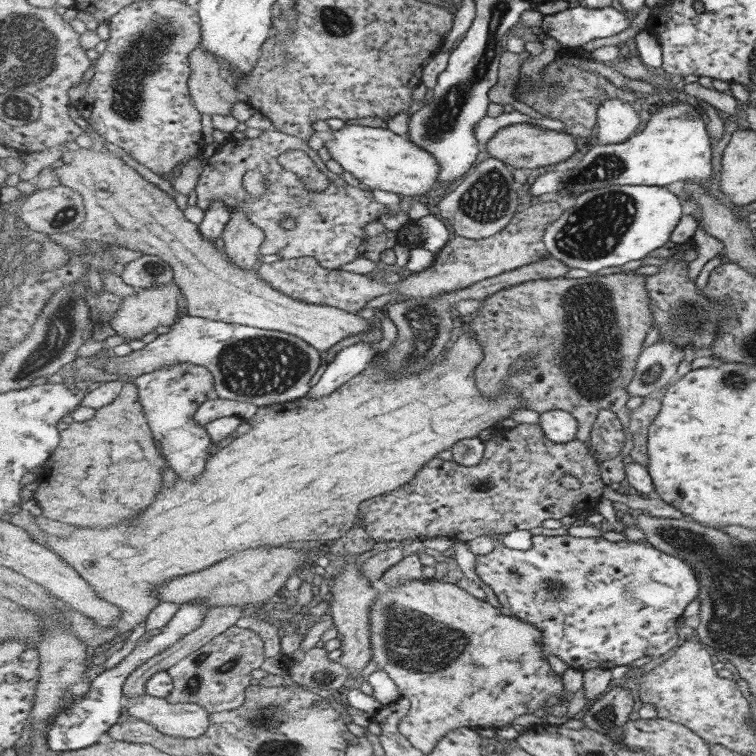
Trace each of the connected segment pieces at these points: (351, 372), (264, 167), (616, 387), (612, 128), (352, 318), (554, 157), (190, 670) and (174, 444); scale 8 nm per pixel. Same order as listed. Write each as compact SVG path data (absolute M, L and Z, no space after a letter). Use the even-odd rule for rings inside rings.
M357 342L339 351L334 359L326 366L320 380L308 392L311 397L323 397L331 394L349 379L356 377L373 362L377 354L373 344Z
M281 130L264 131L254 138L245 137L241 140L230 138L225 144L220 145L218 151L205 161L205 168L196 194L196 205L204 212L209 211L215 203L226 205L232 214L235 210L244 211L247 219L266 232L266 242L260 251L262 256L277 254L282 259L317 257L319 263L331 270L341 270L345 264L360 257L359 246L369 238L365 232L365 226L369 222L379 222L379 220L384 222L387 218L394 216L394 212L385 204L378 202L368 189L362 186L351 186L343 180L341 175L337 176L327 170L325 162L321 160L317 150L313 150L309 146L307 140L285 134ZM288 150L302 150L312 160L316 169L327 176L329 184L322 192L310 192L309 188L305 186L303 178L299 178L299 174L295 174L295 170L287 170L287 166L283 166L283 154L287 154ZM249 171L262 171L262 174L269 179L269 190L264 196L254 198L244 186L244 178ZM285 219L295 219L296 228L289 230L284 228L281 222Z
M635 270L585 278L541 278L505 288L489 296L479 316L469 326L472 334L479 336L479 340L487 348L487 358L479 366L475 376L479 380L478 387L481 393L485 397L501 397L495 394L511 389L515 390L513 393L517 393L521 399L527 399L527 408L535 412L549 412L551 409L570 411L575 418L579 418L579 440L591 440L595 423L602 410L618 413L627 433L626 446L618 457L605 461L603 465L607 466L605 468L607 484L615 486L624 484L627 473L623 460L634 450L634 434L630 430L633 410L627 408L625 404L631 397L630 384L635 376L639 357L644 350L645 338L654 323L650 300L647 276L636 274ZM525 352L539 354L533 368L509 376L509 362L517 362L517 358L523 356Z
M613 98L598 110L598 133L600 144L625 142L637 134L645 123L645 115L633 108L633 104Z
M80 148L77 150L63 149L61 159L53 167L53 173L60 180L61 185L73 188L83 196L83 204L86 207L86 220L81 228L66 232L71 237L84 240L99 240L131 251L139 251L143 255L160 256L169 263L174 270L174 280L181 286L182 294L187 298L187 313L213 321L239 323L245 326L265 330L277 330L287 334L293 334L303 338L315 346L319 352L325 352L333 348L337 342L345 340L347 336L360 332L376 330L377 320L363 320L357 313L340 310L333 306L320 306L300 302L297 298L283 294L275 289L269 282L265 282L261 276L251 270L243 270L225 252L219 252L215 243L202 238L199 225L189 222L179 208L179 204L161 188L147 182L135 168L131 168L123 158L107 149L102 151L93 148Z
M517 123L503 127L487 142L486 150L491 157L497 157L513 169L534 170L544 166L556 165L569 160L579 152L578 140L565 131L549 130L539 125Z
M238 624L232 626L167 671L174 681L174 690L167 696L167 701L175 704L197 703L210 715L236 710L246 700L253 670L261 669L267 658L265 641L259 633Z
M185 362L135 377L132 382L138 386L147 420L155 439L160 442L160 450L168 466L183 480L195 482L202 478L214 447L209 431L195 421L195 416L199 407L207 401L207 392L215 390L215 376L211 370Z

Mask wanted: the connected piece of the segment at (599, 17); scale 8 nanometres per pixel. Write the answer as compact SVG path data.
M589 7L567 8L555 14L543 16L542 29L552 38L557 40L562 47L579 47L595 38L607 38L607 36L617 36L631 28L633 20L626 11L617 8L605 7L590 9Z

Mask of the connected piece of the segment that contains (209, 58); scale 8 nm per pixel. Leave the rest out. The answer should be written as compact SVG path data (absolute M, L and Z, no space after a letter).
M200 45L191 53L190 63L190 90L195 106L203 114L229 116L235 104L245 98L224 74L218 57Z

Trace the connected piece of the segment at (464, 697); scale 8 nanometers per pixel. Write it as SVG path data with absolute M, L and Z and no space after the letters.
M430 578L407 580L407 582L399 583L397 586L391 588L377 581L373 583L373 587L377 588L377 593L379 593L375 604L371 606L371 612L369 612L369 615L371 615L369 623L371 623L373 662L376 663L379 669L383 669L384 672L387 672L391 676L391 679L397 684L402 697L411 700L411 709L407 717L402 719L399 729L406 735L409 741L414 743L416 747L419 747L419 750L427 754L433 752L433 749L435 749L439 741L447 733L459 728L468 727L475 729L476 727L491 726L496 729L511 725L511 722L515 722L519 716L525 716L525 714L538 715L545 713L546 710L543 706L545 706L545 702L549 698L561 698L562 695L566 694L566 690L564 690L564 674L553 672L553 666L545 658L546 650L544 650L543 644L543 631L529 621L525 621L515 615L510 615L493 599L483 600L467 592L467 590L463 590L463 587L460 587L457 583L451 584L442 580L430 580Z

